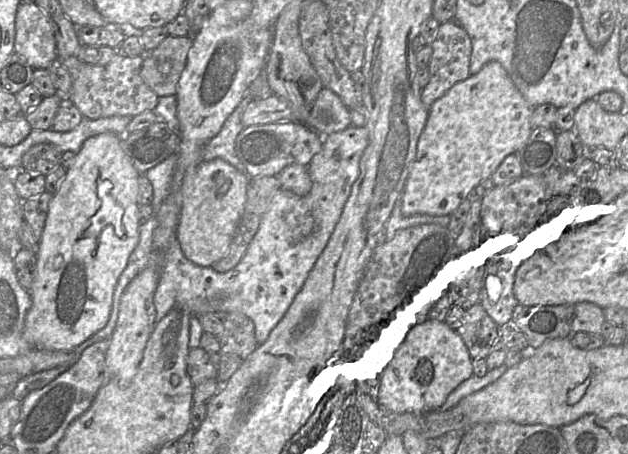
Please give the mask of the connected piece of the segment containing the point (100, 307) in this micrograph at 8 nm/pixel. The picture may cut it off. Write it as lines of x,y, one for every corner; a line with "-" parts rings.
102,133
90,137
84,141
80,150
76,153
73,164
67,169
58,191
52,196
49,203
45,226
36,254
36,270
32,285
29,289
31,307
26,314
23,328
23,336
33,348
46,351
74,351
76,347
105,327
111,311
115,286
127,266
131,253
139,242
140,218
137,198
140,175
141,174
135,169
131,160
122,149
121,136
112,133

